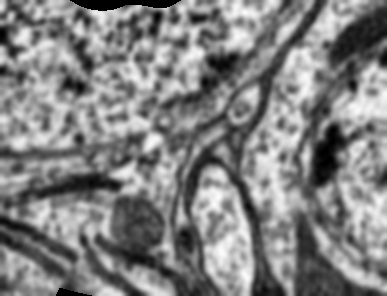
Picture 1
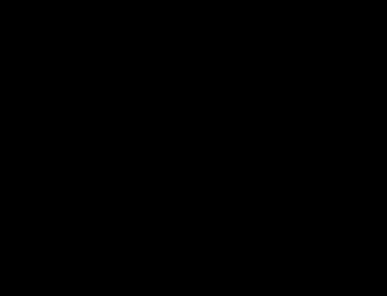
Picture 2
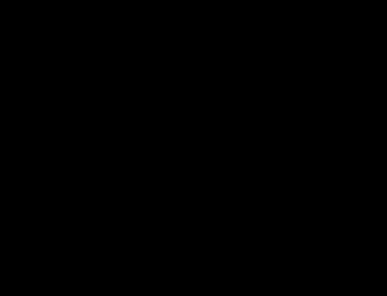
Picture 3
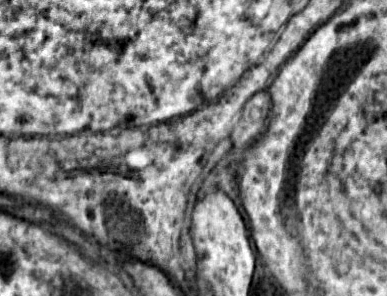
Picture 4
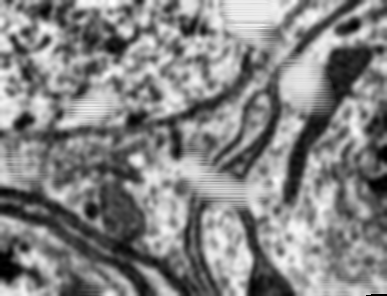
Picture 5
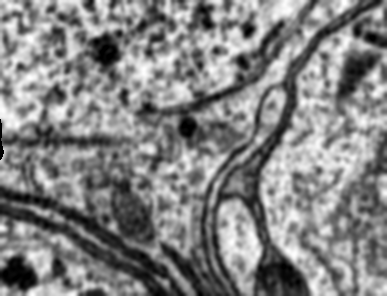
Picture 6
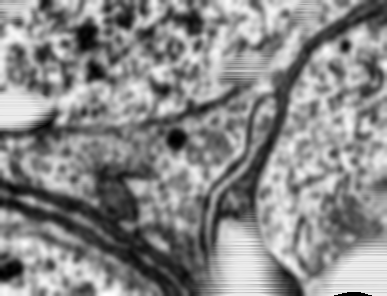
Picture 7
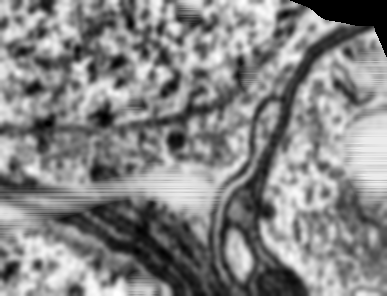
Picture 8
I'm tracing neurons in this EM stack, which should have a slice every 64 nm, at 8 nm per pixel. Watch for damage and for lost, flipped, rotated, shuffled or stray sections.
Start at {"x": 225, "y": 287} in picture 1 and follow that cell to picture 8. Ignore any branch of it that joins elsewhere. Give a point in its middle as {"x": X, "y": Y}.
{"x": 240, "y": 258}

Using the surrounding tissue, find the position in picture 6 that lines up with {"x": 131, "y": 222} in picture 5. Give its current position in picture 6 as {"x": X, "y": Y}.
{"x": 143, "y": 233}

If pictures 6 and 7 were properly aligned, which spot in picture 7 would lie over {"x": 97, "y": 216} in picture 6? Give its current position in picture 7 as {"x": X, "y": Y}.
{"x": 84, "y": 206}

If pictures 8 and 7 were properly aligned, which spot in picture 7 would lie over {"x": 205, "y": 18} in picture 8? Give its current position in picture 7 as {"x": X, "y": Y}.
{"x": 205, "y": 18}

